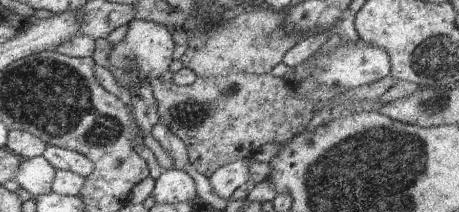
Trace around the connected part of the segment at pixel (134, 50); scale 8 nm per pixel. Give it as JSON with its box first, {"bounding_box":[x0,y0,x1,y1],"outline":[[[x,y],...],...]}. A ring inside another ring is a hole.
{"bounding_box":[107,18,176,91],"outline":[[[133,18],[128,23],[128,30],[124,39],[112,44],[110,53],[107,55],[108,69],[113,73],[114,79],[119,86],[131,91],[138,86],[151,86],[150,80],[161,80],[161,76],[168,72],[170,63],[174,59],[174,49],[176,48],[174,38],[170,34],[170,29],[152,20]]]}

